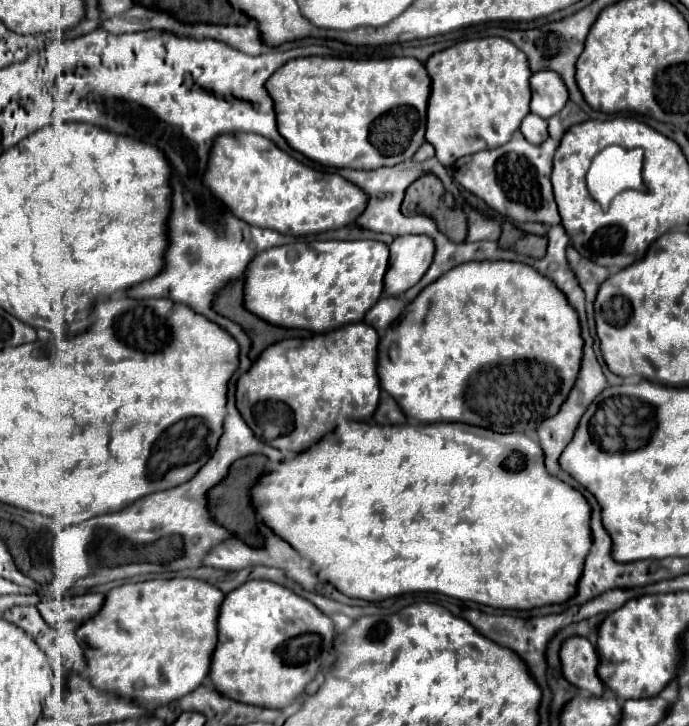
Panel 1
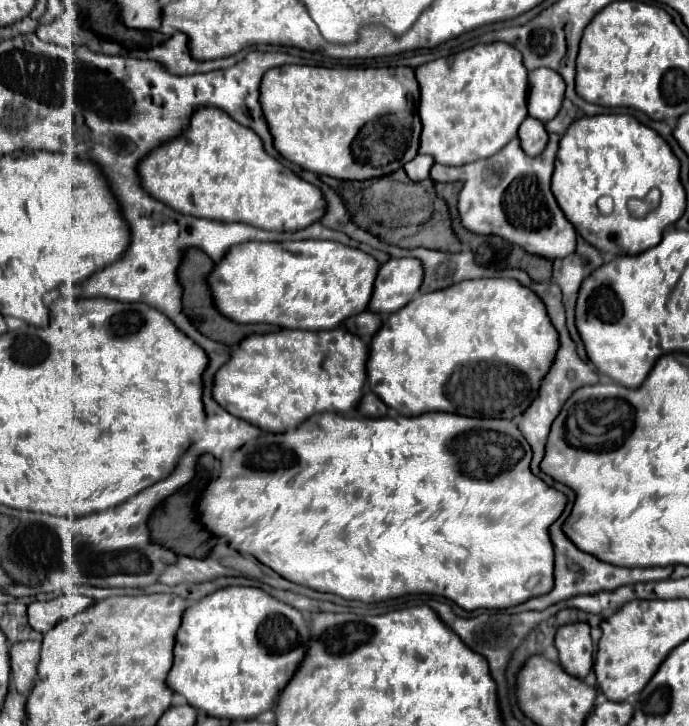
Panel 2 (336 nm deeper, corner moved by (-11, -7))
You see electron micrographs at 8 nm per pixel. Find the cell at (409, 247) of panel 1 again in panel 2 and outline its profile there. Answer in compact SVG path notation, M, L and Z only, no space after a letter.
M391 258L379 268L369 310L393 314L407 306L423 284L423 266L415 258Z

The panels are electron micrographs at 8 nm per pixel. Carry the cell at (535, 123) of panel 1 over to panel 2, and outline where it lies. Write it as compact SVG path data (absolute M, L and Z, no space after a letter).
M525 118L523 124L519 126L519 138L521 138L521 146L523 146L525 154L537 156L545 150L549 134L547 134L543 122L539 122L535 118Z

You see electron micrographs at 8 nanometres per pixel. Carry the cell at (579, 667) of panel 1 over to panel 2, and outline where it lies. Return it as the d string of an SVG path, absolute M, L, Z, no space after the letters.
M585 622L567 624L557 630L555 646L563 670L575 678L585 678L593 670L593 640L591 628Z

